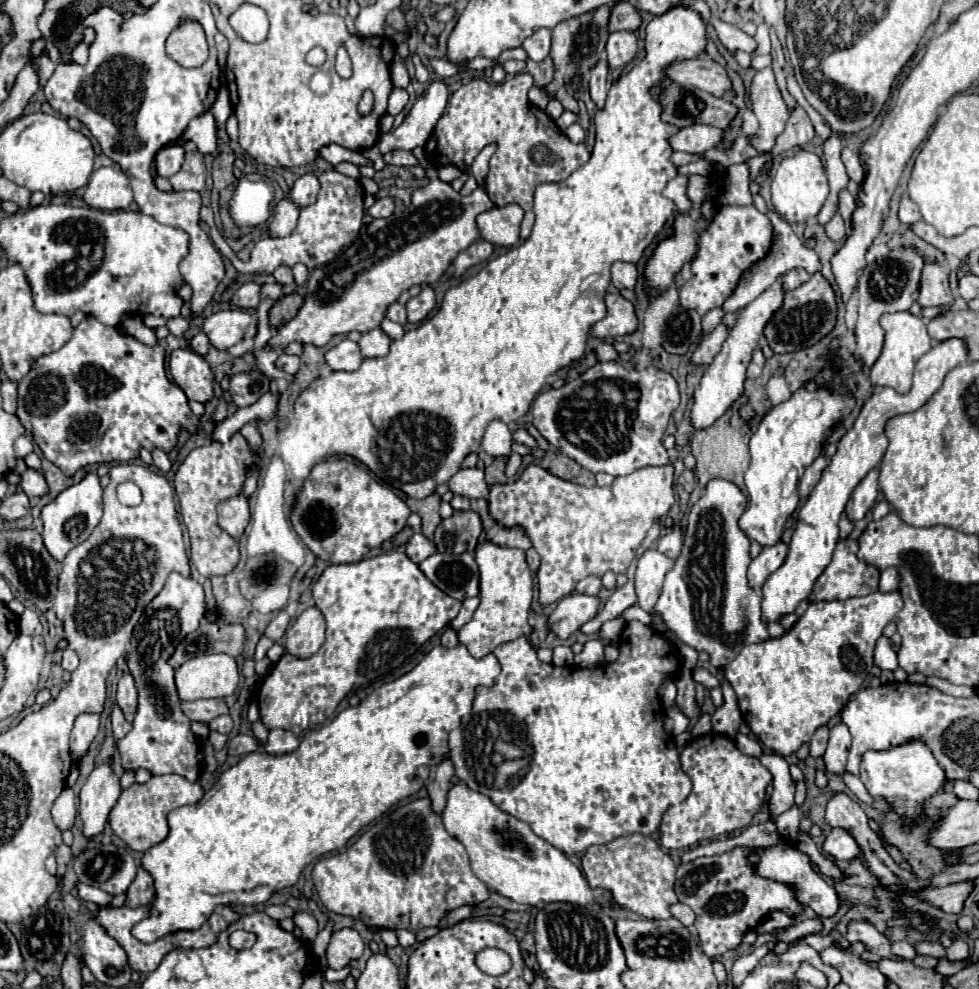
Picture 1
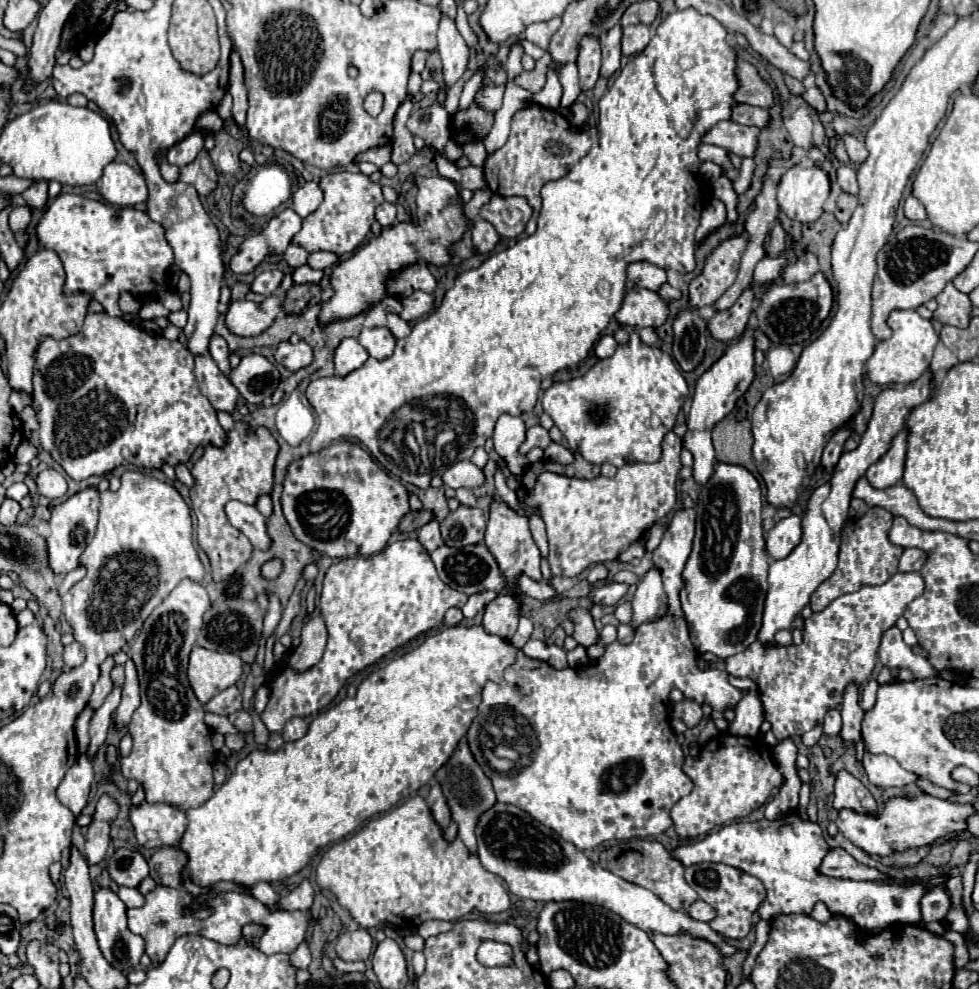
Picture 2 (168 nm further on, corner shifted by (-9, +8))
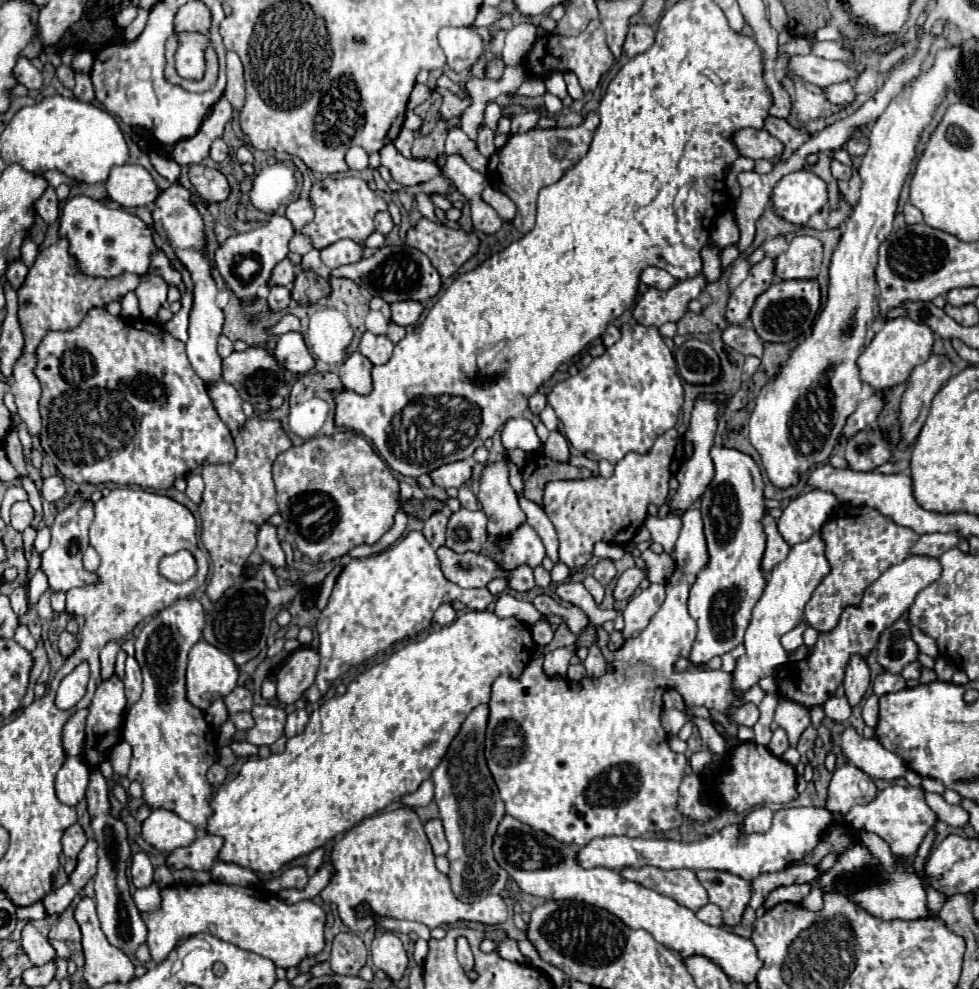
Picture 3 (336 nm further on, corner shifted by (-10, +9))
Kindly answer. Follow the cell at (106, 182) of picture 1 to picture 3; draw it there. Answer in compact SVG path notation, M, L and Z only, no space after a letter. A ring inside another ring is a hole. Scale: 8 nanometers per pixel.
M141 165L113 167L105 181L109 197L123 207L143 207L157 199L159 187L151 173Z

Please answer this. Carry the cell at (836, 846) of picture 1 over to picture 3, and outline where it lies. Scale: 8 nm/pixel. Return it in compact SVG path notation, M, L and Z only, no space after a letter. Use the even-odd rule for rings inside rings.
M893 785L877 793L877 797L867 805L855 805L847 815L845 821L853 829L867 829L877 833L881 839L885 839L893 851L893 855L901 857L913 857L927 835L927 831L937 823L937 815L931 811L931 807L925 803L921 787L901 787Z

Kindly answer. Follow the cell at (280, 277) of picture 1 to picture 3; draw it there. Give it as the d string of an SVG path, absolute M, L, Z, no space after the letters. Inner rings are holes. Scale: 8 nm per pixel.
M295 233L295 235L293 235L293 239L289 241L289 251L291 251L291 253L305 255L305 253L309 253L311 249L313 249L311 239L309 239L307 235L303 235L303 233Z

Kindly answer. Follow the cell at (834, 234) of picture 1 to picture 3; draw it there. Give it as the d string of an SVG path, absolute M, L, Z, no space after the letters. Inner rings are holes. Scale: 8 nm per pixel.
M853 169L853 175L849 181L839 181L839 191L843 193L845 201L849 205L855 205L859 199L859 189L861 189L861 179L857 175L857 169Z

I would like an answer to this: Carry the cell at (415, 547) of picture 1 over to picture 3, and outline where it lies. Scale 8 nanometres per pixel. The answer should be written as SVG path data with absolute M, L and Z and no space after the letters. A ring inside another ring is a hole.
M441 511L433 513L427 521L425 521L425 527L423 527L423 535L425 539L431 543L433 549L439 549L441 545L445 545L445 529L447 529L447 521L449 517Z

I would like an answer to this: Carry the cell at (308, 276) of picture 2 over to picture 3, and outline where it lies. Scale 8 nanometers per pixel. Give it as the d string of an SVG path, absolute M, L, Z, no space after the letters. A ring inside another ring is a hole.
M407 245L381 247L371 257L363 257L357 263L333 269L331 275L333 277L347 277L347 279L355 281L359 287L365 287L373 297L381 297L387 303L395 303L395 301L423 303L423 301L435 297L441 289L441 277L437 273L437 269L431 265L429 257L413 247L407 247Z

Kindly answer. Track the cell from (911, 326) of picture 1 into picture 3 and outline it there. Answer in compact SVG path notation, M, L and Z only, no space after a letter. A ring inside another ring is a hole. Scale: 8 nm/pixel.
M909 317L889 319L885 321L883 329L873 337L871 345L857 359L857 365L861 369L861 381L871 385L875 391L883 391L899 383L905 383L911 371L929 359L931 347L933 347L933 333L927 325L919 325Z

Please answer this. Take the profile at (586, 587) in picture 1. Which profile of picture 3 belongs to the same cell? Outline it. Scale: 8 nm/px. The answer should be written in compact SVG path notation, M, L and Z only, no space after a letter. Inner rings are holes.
M599 559L599 563L595 565L595 579L601 583L601 585L607 585L615 575L617 575L617 571L615 571L615 565L613 565L613 561L611 559Z

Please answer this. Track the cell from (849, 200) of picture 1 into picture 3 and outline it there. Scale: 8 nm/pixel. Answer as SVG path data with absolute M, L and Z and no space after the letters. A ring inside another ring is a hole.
M831 161L831 173L833 173L833 177L835 179L849 179L851 177L851 167L847 167L847 165L843 165L843 163L839 163L839 161Z

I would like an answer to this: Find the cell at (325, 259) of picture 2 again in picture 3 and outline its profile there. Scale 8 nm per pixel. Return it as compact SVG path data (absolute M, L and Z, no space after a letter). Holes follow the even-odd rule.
M341 239L325 249L321 249L321 261L329 267L341 267L341 265L349 265L349 263L357 263L363 257L363 245L355 243L351 239Z

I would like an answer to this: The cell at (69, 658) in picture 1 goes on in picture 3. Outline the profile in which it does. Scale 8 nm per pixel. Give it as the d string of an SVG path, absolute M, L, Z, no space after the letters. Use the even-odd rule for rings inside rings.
M61 631L59 633L59 651L61 651L61 655L67 659L75 649L77 649L77 637L69 631Z

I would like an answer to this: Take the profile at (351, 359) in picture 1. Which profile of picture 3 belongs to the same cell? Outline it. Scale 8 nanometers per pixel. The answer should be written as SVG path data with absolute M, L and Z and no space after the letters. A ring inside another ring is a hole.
M353 353L341 367L339 377L345 389L355 391L357 395L369 395L371 391L371 361L361 353Z

